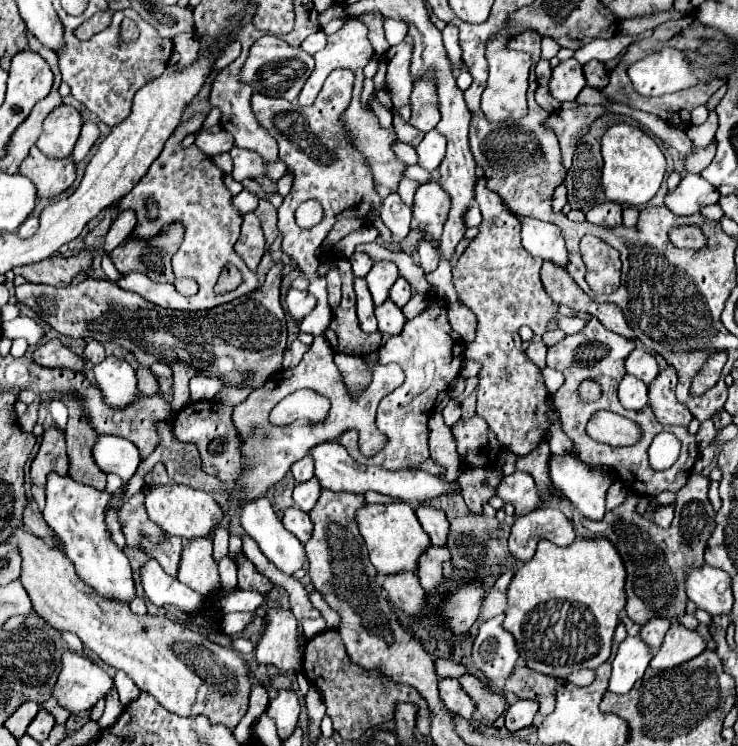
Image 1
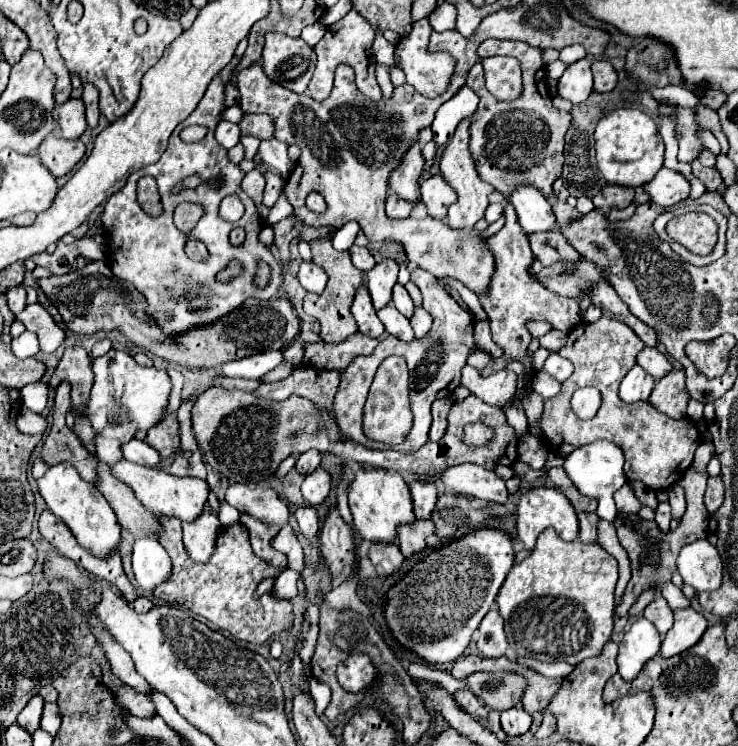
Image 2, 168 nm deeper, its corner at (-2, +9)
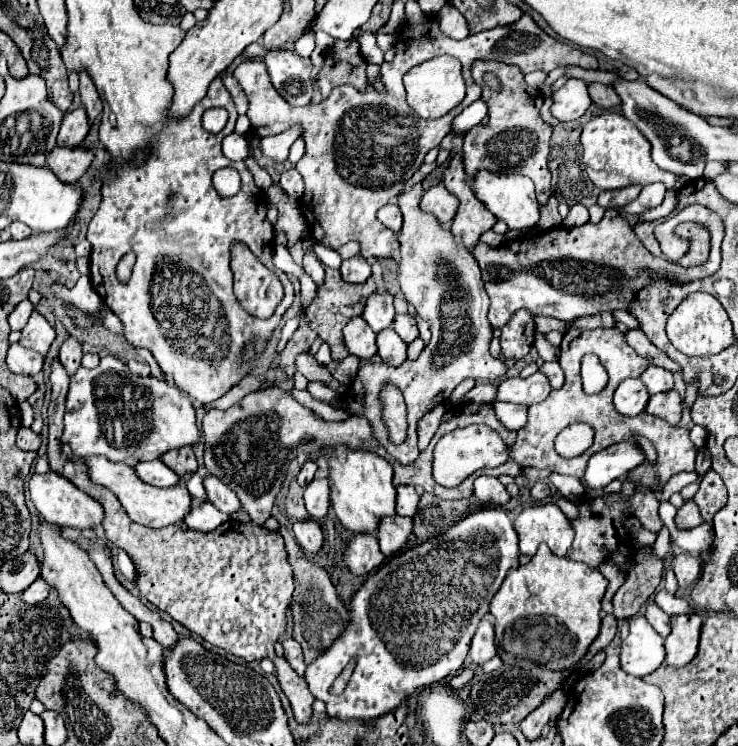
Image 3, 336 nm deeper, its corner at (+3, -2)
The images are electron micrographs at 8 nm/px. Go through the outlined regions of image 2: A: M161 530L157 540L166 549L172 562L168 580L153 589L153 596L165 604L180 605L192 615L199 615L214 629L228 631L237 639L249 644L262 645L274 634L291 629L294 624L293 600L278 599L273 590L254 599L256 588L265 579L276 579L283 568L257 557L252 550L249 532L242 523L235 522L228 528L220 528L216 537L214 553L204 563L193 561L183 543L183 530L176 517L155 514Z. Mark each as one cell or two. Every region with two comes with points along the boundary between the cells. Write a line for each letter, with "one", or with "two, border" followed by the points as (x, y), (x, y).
A: one

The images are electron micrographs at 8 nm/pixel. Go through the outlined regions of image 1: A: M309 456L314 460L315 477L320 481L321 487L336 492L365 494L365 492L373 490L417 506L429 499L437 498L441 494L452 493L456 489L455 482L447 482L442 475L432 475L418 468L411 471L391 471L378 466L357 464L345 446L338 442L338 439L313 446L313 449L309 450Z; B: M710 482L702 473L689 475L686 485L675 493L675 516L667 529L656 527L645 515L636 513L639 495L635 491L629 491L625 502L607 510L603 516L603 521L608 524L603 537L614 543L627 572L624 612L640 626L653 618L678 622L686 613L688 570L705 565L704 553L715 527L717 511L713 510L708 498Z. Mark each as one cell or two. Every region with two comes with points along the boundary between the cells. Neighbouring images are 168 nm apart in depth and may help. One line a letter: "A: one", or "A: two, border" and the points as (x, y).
A: one
B: one

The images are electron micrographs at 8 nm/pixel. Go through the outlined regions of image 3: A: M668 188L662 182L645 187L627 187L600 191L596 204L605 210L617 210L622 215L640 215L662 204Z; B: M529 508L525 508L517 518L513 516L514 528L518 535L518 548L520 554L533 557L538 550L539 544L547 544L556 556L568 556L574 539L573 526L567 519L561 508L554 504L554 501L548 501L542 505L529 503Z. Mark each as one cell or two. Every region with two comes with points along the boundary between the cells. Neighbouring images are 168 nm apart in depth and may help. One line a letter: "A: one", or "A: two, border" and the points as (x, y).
A: two, border (642, 187), (631, 201), (618, 210)
B: one

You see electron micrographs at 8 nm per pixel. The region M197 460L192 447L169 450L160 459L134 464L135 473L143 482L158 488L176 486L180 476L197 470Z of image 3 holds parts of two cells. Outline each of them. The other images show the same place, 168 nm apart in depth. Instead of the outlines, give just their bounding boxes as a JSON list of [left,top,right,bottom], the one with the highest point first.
[[160,446,198,476],[134,459,180,488]]

